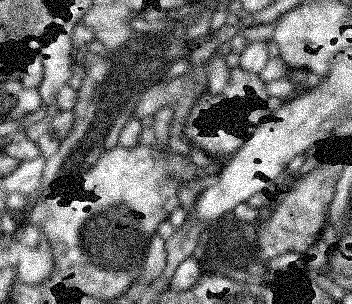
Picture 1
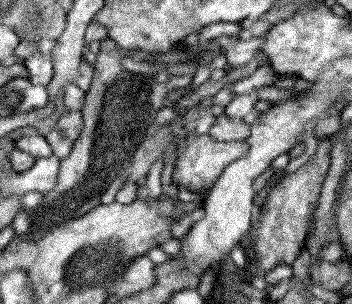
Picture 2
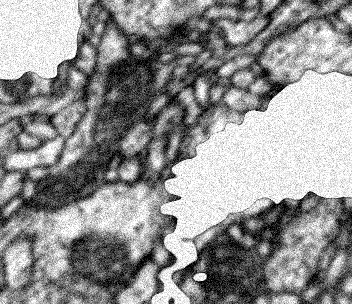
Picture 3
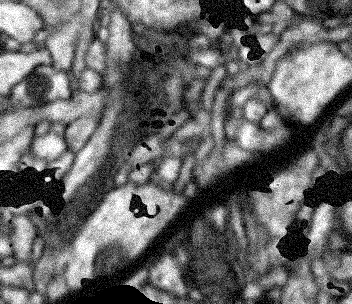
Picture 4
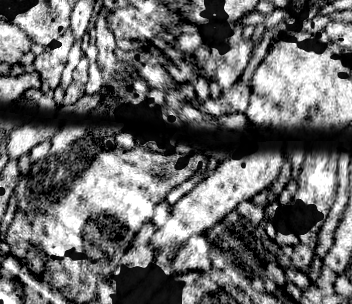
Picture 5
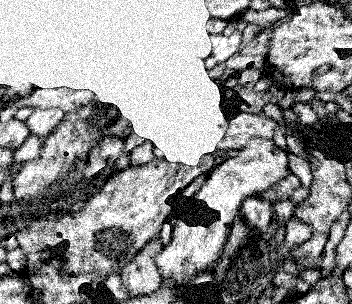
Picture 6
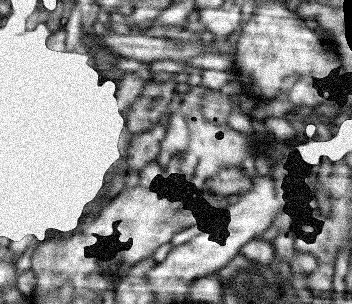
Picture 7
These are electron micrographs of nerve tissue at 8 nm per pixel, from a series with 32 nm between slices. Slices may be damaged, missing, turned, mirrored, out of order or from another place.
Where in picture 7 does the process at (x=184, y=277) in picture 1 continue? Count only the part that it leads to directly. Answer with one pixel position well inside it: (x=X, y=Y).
(x=207, y=289)

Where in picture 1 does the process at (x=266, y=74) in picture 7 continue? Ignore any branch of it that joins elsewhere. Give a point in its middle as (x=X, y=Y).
(x=307, y=36)

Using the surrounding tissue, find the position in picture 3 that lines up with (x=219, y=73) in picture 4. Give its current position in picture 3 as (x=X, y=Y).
(x=203, y=57)

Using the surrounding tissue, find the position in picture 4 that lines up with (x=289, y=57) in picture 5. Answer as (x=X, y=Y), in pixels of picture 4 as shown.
(x=307, y=59)

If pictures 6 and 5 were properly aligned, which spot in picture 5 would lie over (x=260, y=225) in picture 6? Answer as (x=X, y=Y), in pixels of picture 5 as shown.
(x=253, y=221)

